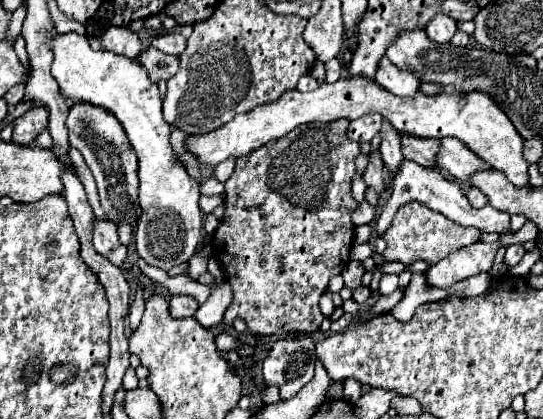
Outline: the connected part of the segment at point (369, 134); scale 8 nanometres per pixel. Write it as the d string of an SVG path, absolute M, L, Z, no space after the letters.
M365 114L349 124L349 138L355 142L371 142L371 138L381 130L381 114Z

